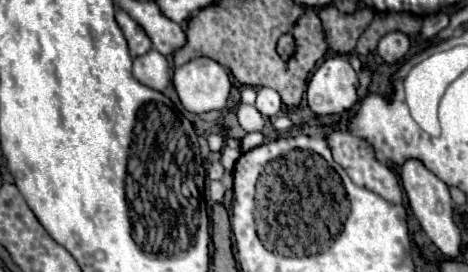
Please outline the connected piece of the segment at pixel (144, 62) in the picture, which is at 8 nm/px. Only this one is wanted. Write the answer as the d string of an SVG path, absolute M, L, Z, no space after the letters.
M150 50L148 54L134 58L134 78L144 86L162 92L170 84L170 64L158 50Z

